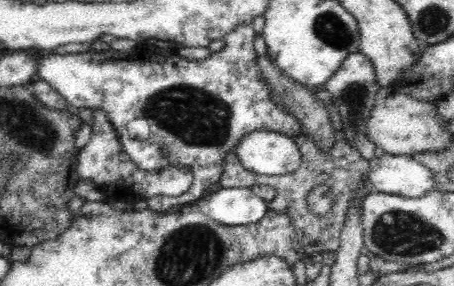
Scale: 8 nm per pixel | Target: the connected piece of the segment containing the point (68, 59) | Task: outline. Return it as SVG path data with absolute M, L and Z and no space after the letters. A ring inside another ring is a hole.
M238 24L229 34L223 37L224 47L218 52L211 52L210 55L203 60L190 60L174 53L160 63L156 63L156 61L138 61L138 59L136 59L136 61L130 61L130 59L116 59L116 63L114 63L114 51L112 51L112 49L102 53L88 50L86 52L65 55L50 52L46 57L37 59L35 71L38 73L40 79L49 83L52 89L55 89L63 98L66 98L67 103L73 111L78 112L79 109L92 109L93 111L101 109L105 111L107 119L109 119L110 123L115 127L115 132L122 146L122 152L130 157L142 171L162 171L162 169L168 167L168 165L185 165L190 169L193 173L193 181L185 193L180 196L155 195L147 199L148 208L155 212L162 212L174 209L177 206L195 203L198 199L203 198L206 194L217 188L220 176L222 175L224 165L223 159L226 157L226 153L234 150L237 147L236 145L238 145L238 141L240 141L244 135L248 135L248 133L252 133L252 131L264 130L281 133L282 135L292 138L298 135L298 133L303 133L300 122L295 117L289 115L287 111L283 111L283 109L274 105L274 102L270 99L270 88L256 65L258 55L254 50L255 35L256 32L254 32L252 24Z

